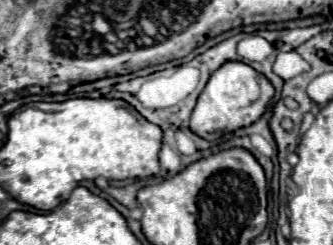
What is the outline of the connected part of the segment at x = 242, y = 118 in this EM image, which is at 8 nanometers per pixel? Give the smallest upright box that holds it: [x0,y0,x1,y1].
[191,62,273,140]

